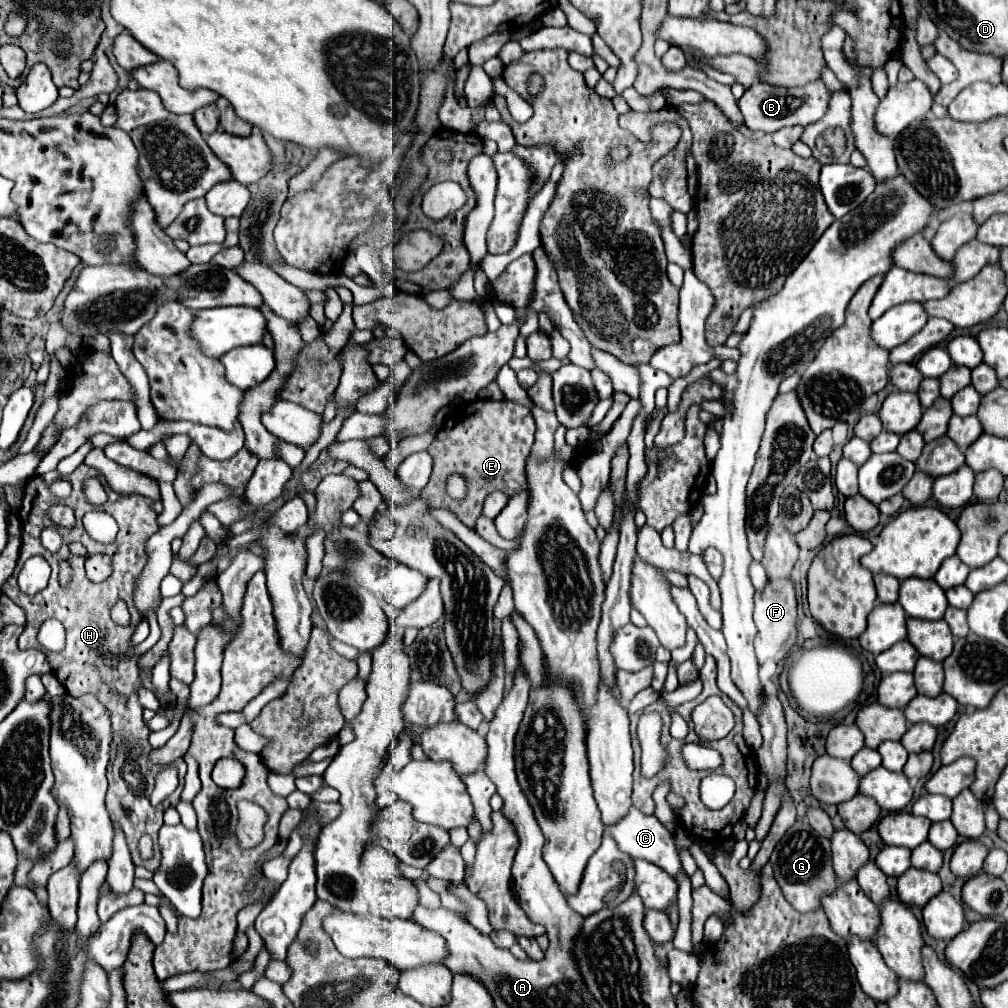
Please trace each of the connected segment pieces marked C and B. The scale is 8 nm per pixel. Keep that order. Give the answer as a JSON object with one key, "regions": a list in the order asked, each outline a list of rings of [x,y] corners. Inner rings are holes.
{"regions":[[[[631,807],[631,811],[613,827],[607,827],[607,833],[617,841],[619,849],[631,855],[633,859],[643,859],[649,863],[655,863],[663,871],[667,871],[671,877],[677,877],[683,873],[683,865],[673,841],[673,835],[667,831],[667,827],[655,817],[655,815],[643,815],[639,809]]],[[[813,81],[807,83],[805,87],[775,87],[769,83],[755,83],[751,85],[743,97],[739,99],[739,109],[745,117],[745,123],[753,131],[763,131],[763,133],[775,133],[783,127],[793,127],[793,125],[811,125],[819,121],[827,113],[827,105],[831,99],[831,91],[825,87],[823,81]]]]}

